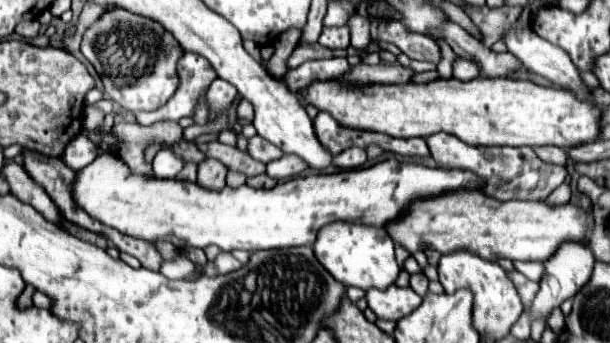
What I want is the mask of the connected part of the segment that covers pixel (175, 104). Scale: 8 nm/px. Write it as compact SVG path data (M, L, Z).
M186 52L178 64L180 86L178 86L176 96L172 96L172 100L168 100L168 104L164 104L156 112L134 114L136 122L148 126L162 120L178 122L182 116L192 116L196 100L206 92L208 84L216 80L214 68L210 64L200 64L200 62L206 62L206 60L202 60L200 56L192 52Z

